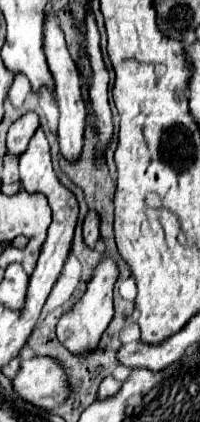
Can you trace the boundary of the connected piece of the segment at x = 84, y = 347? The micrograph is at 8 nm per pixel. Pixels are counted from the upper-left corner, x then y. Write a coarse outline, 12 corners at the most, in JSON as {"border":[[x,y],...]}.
{"border":[[104,256],[84,296],[58,320],[56,338],[90,356],[108,328],[120,276]]}

